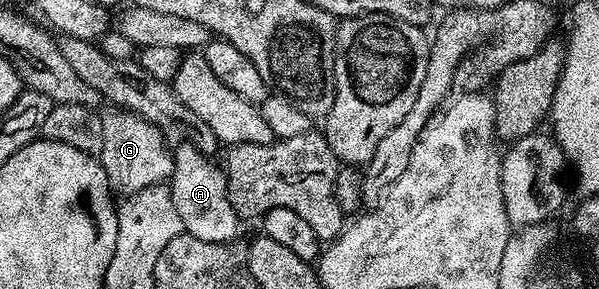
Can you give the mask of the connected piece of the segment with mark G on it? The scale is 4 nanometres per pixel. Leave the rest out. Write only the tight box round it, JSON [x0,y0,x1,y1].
[100,106,172,197]

